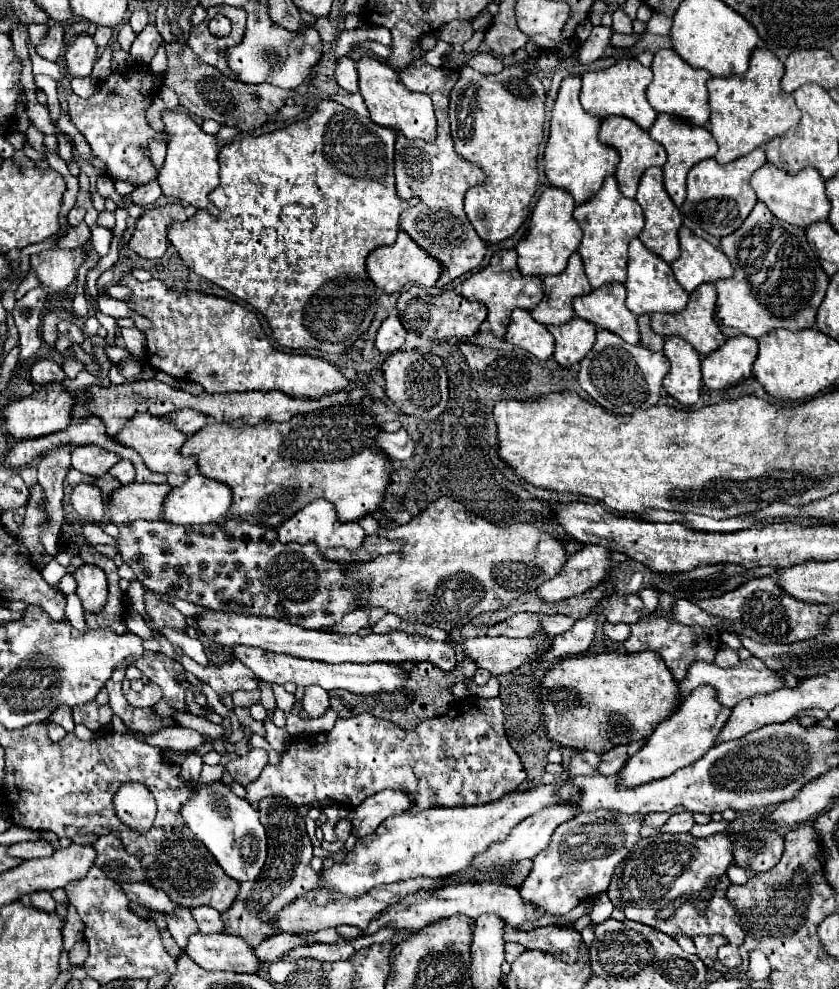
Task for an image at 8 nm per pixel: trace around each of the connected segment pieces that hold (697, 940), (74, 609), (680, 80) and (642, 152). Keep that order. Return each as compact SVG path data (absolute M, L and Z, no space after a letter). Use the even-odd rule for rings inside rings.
M713 935L713 937L693 937L693 943L697 947L697 957L707 967L713 967L713 969L717 969L721 973L727 971L727 967L721 965L721 961L717 959L717 949L727 943L725 937L721 937L721 935Z
M75 593L67 595L67 621L77 629L77 631L87 631L87 623L85 623L85 609L81 607L81 601Z
M661 49L653 57L653 81L647 89L647 101L657 113L671 113L679 115L681 119L693 125L707 125L711 109L709 109L709 95L707 95L707 81L711 75L705 69L695 69L687 65L673 49Z
M609 117L609 119L601 121L599 141L601 141L603 145L613 147L613 149L619 153L621 161L619 161L619 165L617 165L615 179L617 179L617 183L619 183L619 191L621 191L625 197L629 197L629 199L635 197L637 187L639 187L639 179L641 179L643 171L649 169L649 167L663 167L665 161L667 161L665 149L663 149L657 141L653 141L647 131L641 131L633 121L625 119L625 117Z

